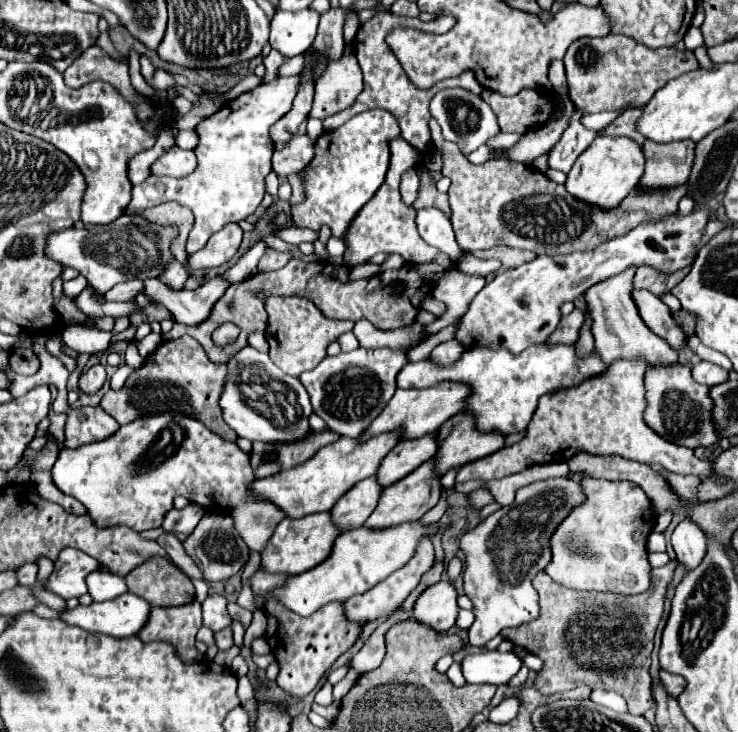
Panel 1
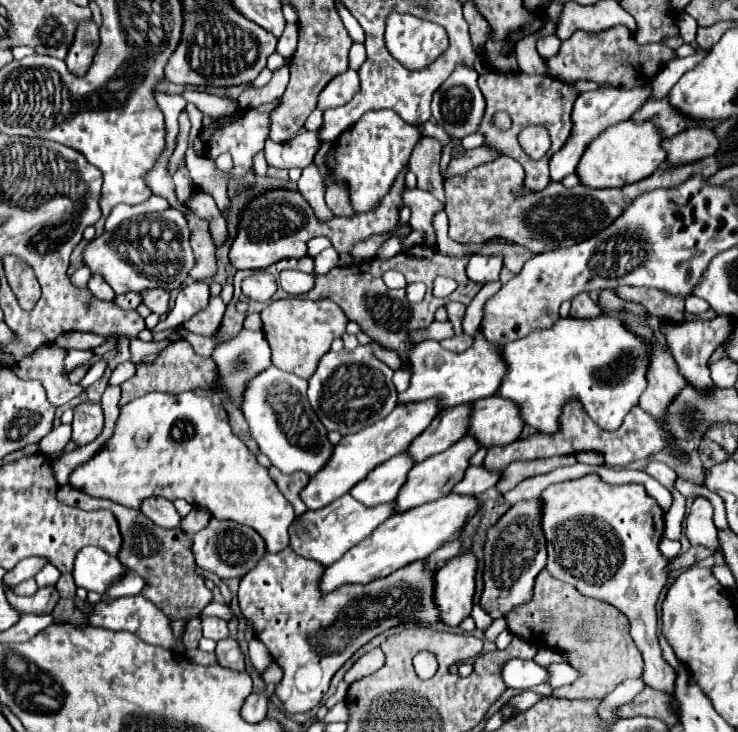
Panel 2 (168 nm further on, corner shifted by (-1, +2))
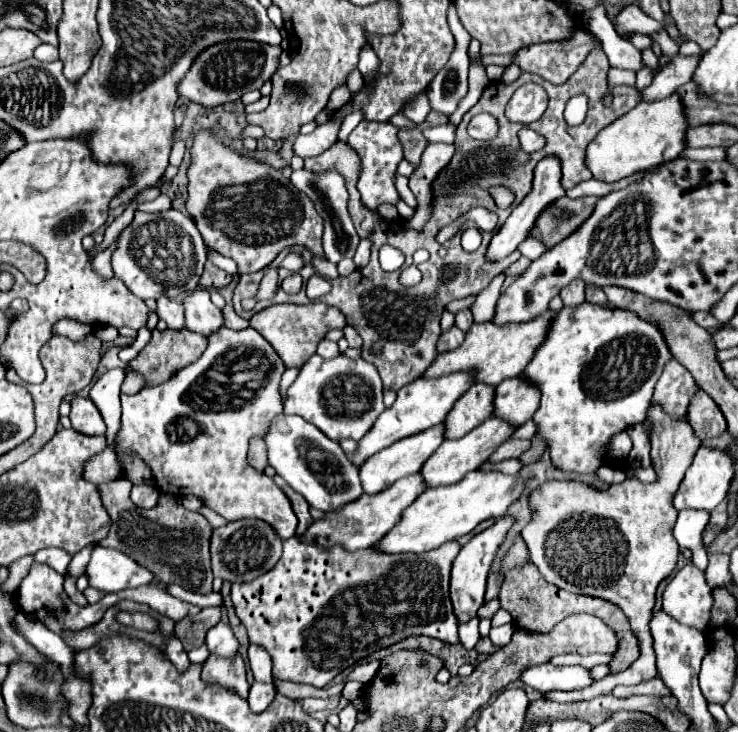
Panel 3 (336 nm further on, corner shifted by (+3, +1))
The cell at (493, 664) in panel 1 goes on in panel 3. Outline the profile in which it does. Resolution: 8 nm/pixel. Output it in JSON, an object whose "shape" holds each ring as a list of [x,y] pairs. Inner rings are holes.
{"shape":[[[549,662],[527,668],[521,680],[543,694],[553,690],[581,690],[595,682],[585,666],[553,666]]]}

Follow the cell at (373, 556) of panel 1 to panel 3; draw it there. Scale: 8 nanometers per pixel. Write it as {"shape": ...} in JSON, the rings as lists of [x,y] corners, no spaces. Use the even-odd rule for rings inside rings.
{"shape":[[[473,470],[463,480],[451,486],[427,488],[405,512],[401,522],[379,542],[377,550],[399,554],[399,552],[427,552],[445,542],[457,540],[459,536],[469,534],[479,522],[487,518],[501,518],[507,508],[525,494],[525,482],[521,476],[509,476],[501,472],[483,472]]]}

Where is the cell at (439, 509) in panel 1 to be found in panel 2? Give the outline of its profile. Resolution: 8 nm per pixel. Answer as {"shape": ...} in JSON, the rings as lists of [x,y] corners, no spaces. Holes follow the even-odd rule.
{"shape":[[[467,467],[463,479],[453,487],[453,493],[457,495],[479,495],[493,487],[499,479],[499,473],[491,473],[485,467]]]}

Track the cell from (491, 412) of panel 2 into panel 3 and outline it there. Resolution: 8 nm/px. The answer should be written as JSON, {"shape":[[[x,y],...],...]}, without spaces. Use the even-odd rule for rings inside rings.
{"shape":[[[525,376],[507,378],[497,386],[495,392],[495,416],[521,426],[533,418],[539,408],[541,392],[535,384],[529,384]]]}

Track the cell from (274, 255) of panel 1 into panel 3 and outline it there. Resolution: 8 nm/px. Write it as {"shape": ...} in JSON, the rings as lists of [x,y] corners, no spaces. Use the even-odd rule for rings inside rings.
{"shape":[[[201,130],[193,138],[187,178],[185,210],[193,216],[203,240],[219,254],[233,258],[241,274],[263,270],[275,260],[275,254],[291,244],[309,244],[315,256],[325,257],[323,220],[311,200],[279,170],[231,150],[219,142],[215,132]]]}

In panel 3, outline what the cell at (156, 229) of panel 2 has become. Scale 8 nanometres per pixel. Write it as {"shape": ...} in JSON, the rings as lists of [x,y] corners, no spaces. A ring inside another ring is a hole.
{"shape":[[[167,210],[159,214],[137,212],[133,224],[129,224],[113,252],[113,272],[125,282],[125,286],[139,298],[157,300],[159,296],[181,298],[199,286],[199,276],[209,260],[209,248],[203,242],[195,222],[179,210]]]}

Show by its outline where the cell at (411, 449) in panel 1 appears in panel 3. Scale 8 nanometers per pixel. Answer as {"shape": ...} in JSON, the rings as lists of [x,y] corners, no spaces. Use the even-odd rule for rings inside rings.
{"shape":[[[473,384],[467,394],[463,394],[445,420],[445,438],[461,438],[475,426],[493,416],[495,386]]]}

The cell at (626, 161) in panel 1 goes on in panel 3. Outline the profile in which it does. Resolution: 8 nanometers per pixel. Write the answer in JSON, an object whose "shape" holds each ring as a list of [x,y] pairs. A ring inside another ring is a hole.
{"shape":[[[677,92],[663,100],[639,102],[633,110],[611,122],[595,136],[595,140],[587,148],[587,166],[593,172],[593,178],[609,184],[637,172],[645,172],[647,168],[651,170],[663,162],[677,158],[687,148],[687,128],[689,122],[685,116],[685,106]]]}

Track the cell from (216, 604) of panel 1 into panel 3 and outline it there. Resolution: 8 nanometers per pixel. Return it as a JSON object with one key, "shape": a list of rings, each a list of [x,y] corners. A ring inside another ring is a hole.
{"shape":[[[219,622],[217,626],[213,626],[207,632],[205,644],[207,644],[209,652],[213,652],[217,656],[223,656],[223,658],[231,658],[239,650],[239,642],[237,642],[231,626],[225,624],[225,622]]]}

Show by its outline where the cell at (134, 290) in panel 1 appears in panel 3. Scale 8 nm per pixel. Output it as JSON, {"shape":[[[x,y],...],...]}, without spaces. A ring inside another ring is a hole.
{"shape":[[[159,298],[157,300],[157,314],[161,320],[167,322],[169,328],[175,328],[175,330],[181,330],[185,328],[183,324],[183,304],[181,302],[175,302],[171,298]]]}

